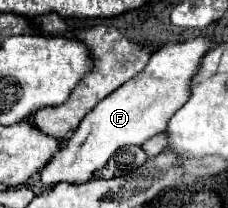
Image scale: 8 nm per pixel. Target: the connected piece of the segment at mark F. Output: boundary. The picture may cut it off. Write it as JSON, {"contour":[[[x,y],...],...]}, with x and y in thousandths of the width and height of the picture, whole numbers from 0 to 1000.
{"contour":[[[868,173],[816,202],[728,202],[649,288],[640,327],[579,385],[535,404],[482,462],[395,529],[351,606],[289,663],[272,721],[175,827],[175,865],[202,904],[254,875],[377,875],[412,817],[447,808],[465,769],[535,702],[632,692],[667,654],[728,625],[746,567],[825,490],[842,365],[868,356],[886,279],[930,231],[930,183]]]}

